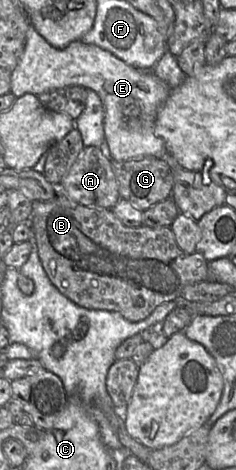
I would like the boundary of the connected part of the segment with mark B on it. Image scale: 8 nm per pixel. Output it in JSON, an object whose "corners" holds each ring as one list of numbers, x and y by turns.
{"corners":[[63,194,47,202,33,201,28,223,34,231,34,245,51,283,61,294,84,308,115,311,128,321,139,322,159,305,182,299,184,287,209,280,209,262,197,251,192,254,182,251,170,227,127,227,112,210,86,207]]}

